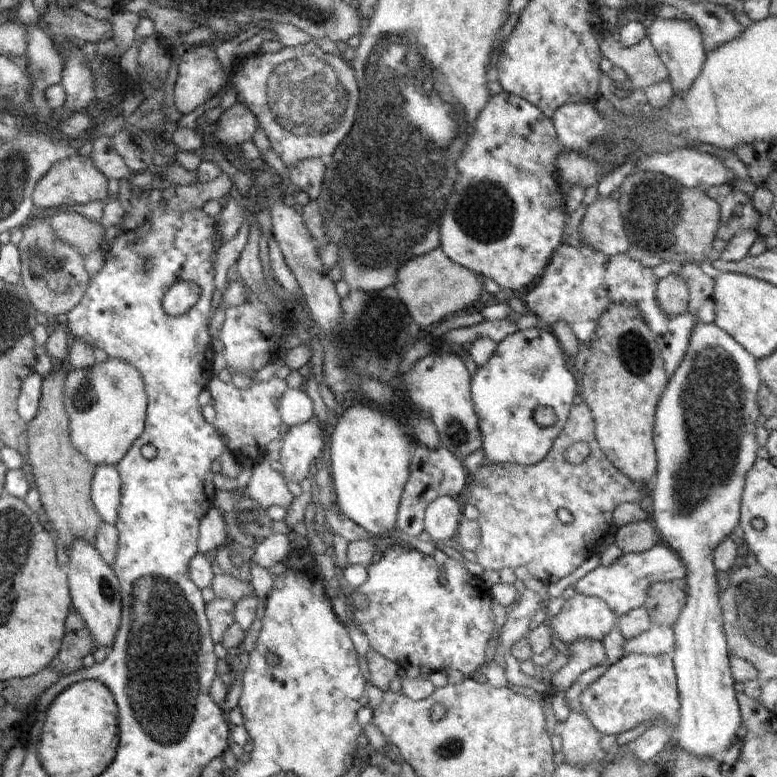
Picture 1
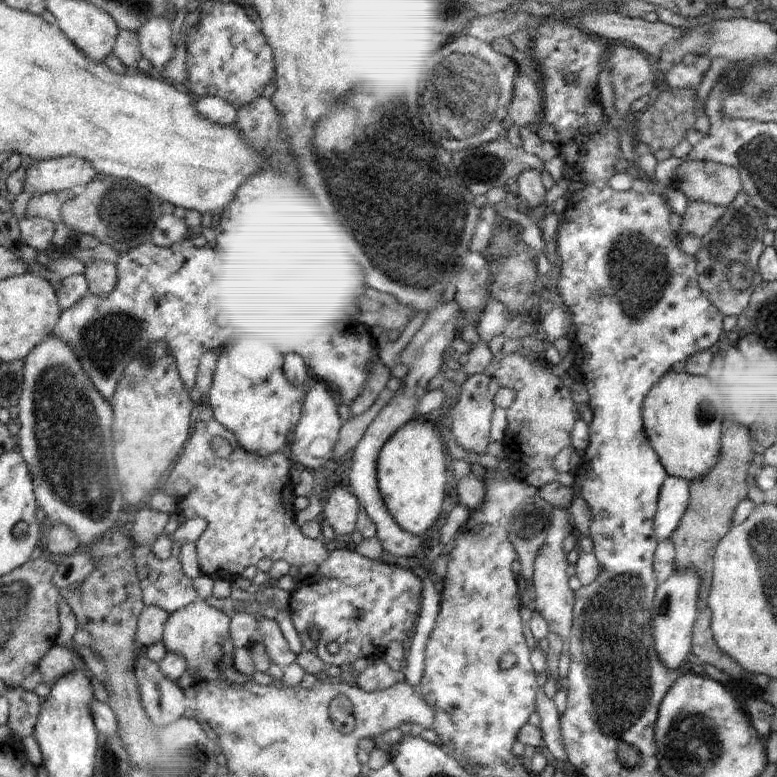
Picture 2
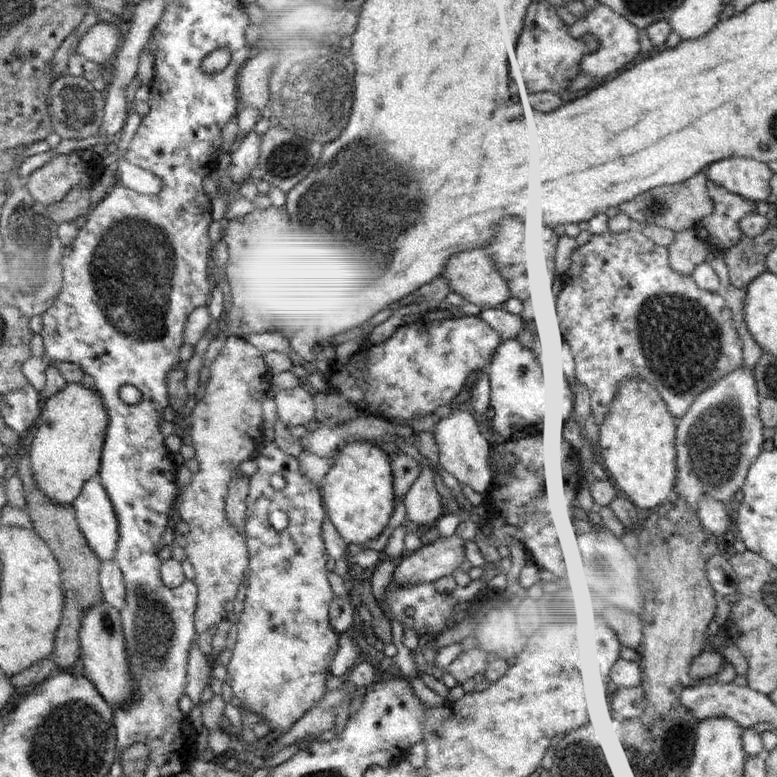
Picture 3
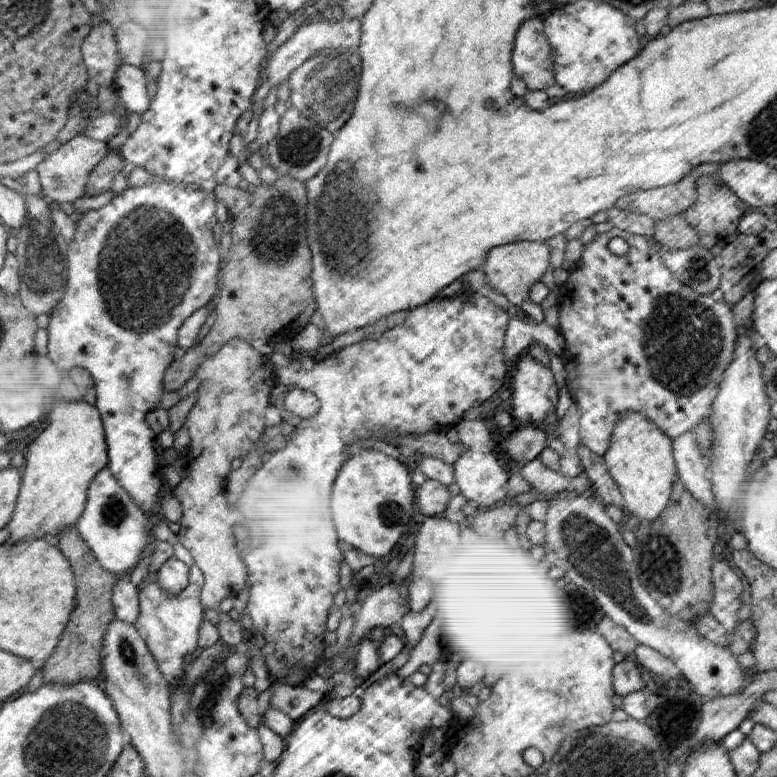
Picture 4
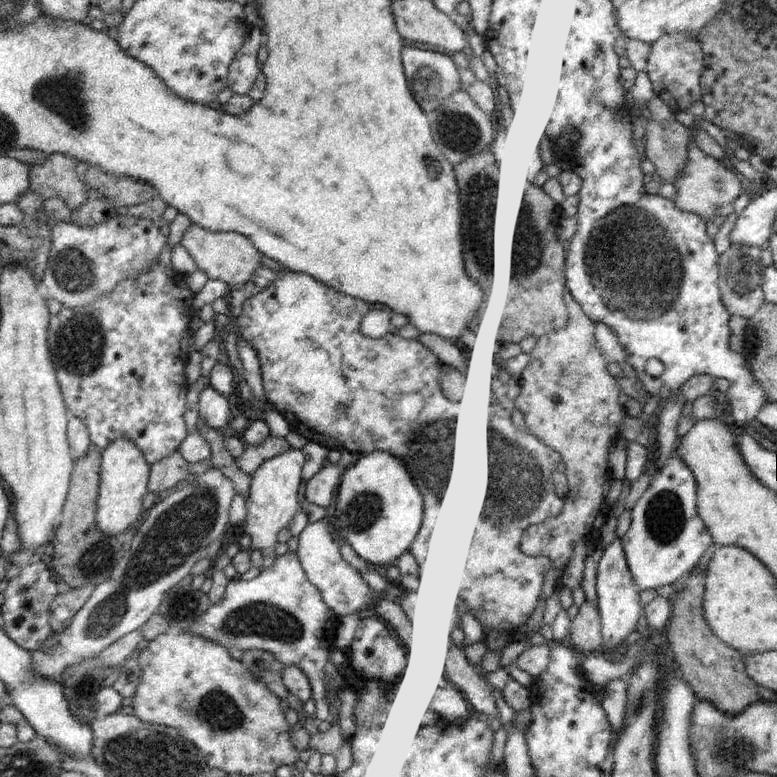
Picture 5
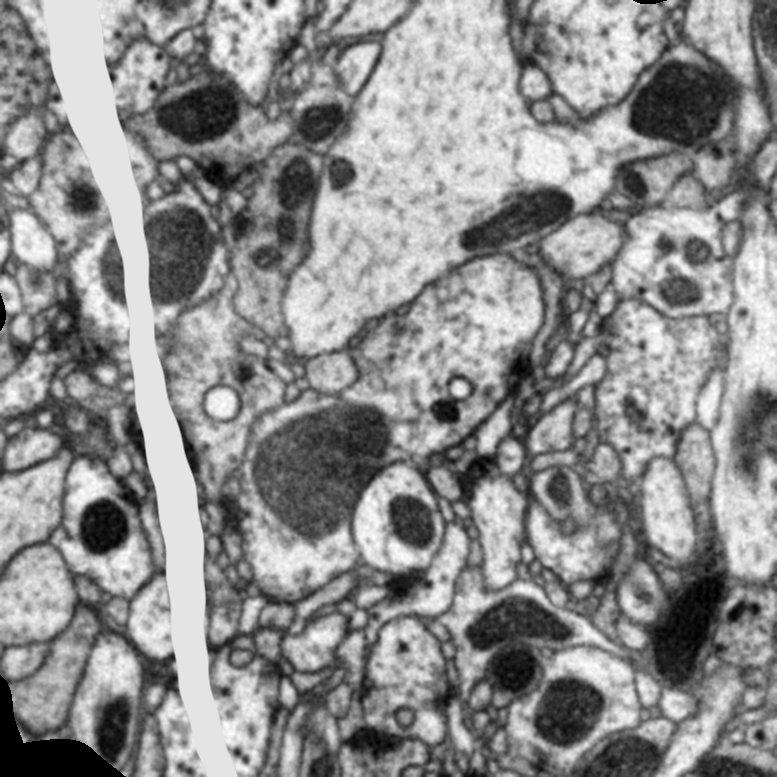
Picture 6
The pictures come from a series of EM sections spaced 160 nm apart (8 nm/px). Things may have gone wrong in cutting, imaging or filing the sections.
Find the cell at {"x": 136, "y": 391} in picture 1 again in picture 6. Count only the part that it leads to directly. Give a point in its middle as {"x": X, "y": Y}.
{"x": 21, "y": 511}

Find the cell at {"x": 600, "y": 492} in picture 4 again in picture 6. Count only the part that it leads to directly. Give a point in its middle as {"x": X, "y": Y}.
{"x": 606, "y": 468}

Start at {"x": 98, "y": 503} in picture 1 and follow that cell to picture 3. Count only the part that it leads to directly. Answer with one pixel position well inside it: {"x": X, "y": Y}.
{"x": 95, "y": 510}

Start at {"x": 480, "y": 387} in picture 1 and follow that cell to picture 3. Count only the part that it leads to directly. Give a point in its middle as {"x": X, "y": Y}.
{"x": 524, "y": 406}

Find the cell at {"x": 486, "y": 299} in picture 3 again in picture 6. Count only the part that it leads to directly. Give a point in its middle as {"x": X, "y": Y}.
{"x": 582, "y": 245}

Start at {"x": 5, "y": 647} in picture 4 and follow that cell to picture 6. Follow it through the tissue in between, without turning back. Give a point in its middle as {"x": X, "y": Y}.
{"x": 37, "y": 602}

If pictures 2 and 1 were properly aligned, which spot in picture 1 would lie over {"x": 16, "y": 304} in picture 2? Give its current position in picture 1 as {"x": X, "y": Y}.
{"x": 760, "y": 304}

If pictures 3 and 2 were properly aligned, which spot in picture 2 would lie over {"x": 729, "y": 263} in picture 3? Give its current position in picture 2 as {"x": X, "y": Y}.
{"x": 54, "y": 264}

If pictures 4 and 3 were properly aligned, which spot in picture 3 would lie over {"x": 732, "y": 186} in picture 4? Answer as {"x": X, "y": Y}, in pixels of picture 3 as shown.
{"x": 739, "y": 185}

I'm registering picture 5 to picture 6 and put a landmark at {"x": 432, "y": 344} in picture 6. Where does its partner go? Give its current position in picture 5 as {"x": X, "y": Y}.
{"x": 339, "y": 342}

